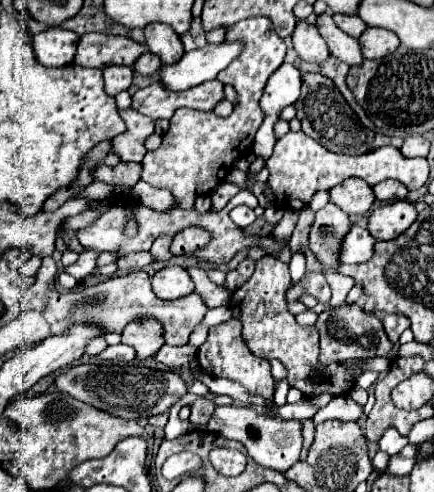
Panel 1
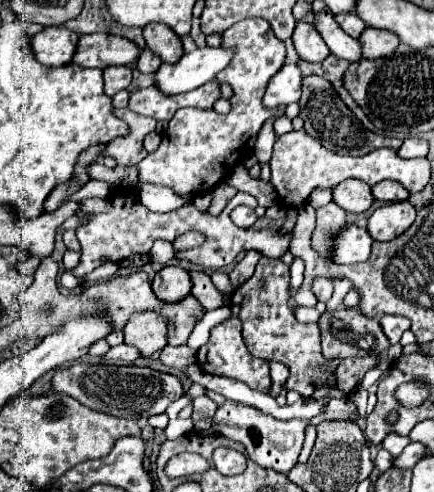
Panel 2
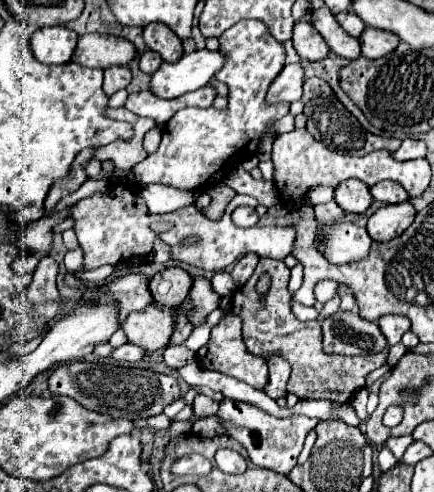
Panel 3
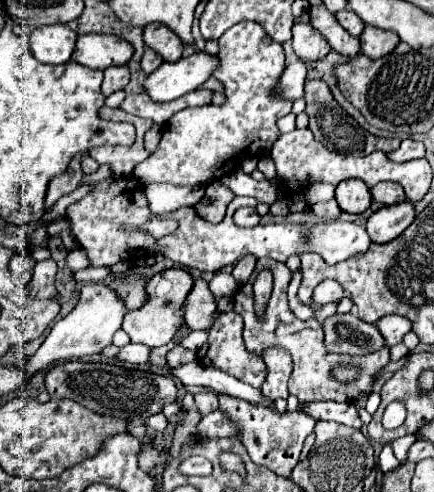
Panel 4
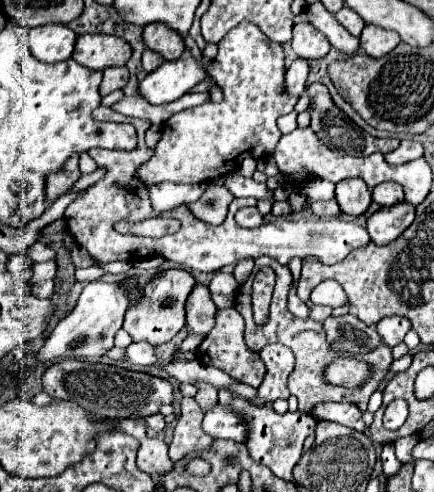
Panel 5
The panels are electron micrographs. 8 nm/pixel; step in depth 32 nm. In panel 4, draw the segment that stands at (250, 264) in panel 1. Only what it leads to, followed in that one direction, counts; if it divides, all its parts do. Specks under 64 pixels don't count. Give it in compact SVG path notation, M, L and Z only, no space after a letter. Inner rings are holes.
M246 256L246 258L242 258L242 260L234 266L232 276L236 278L238 284L244 284L244 282L250 278L250 274L252 274L252 270L254 270L254 264L256 264L256 258L254 258L254 256Z

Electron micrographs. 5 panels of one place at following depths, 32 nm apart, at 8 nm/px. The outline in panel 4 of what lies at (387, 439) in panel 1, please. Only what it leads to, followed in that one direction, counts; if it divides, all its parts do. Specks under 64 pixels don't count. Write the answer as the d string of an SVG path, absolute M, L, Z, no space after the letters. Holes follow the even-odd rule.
M404 436L404 438L398 438L398 440L390 442L392 448L394 448L394 456L396 456L398 460L406 460L406 458L408 458L408 450L410 450L410 446L412 446L414 442L416 442L416 436Z

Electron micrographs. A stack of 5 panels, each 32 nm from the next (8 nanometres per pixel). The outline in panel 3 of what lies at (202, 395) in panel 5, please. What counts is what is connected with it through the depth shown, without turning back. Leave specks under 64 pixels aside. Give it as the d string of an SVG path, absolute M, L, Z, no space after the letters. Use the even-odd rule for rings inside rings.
M196 396L194 398L194 412L198 418L204 418L204 416L210 416L218 410L218 402L210 396Z

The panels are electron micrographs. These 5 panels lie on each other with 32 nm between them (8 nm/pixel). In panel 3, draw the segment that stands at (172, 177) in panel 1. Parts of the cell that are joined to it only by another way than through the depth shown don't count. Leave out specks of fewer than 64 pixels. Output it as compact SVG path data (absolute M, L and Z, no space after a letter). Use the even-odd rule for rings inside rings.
M240 20L240 24L228 28L218 40L226 62L214 77L228 86L228 106L224 110L210 106L176 112L162 132L158 150L134 168L134 176L140 184L168 184L182 190L204 190L224 178L226 168L238 162L250 142L258 140L260 144L266 134L276 138L274 122L290 112L290 104L268 104L266 92L284 68L284 46L268 36L268 28L264 28L260 20Z

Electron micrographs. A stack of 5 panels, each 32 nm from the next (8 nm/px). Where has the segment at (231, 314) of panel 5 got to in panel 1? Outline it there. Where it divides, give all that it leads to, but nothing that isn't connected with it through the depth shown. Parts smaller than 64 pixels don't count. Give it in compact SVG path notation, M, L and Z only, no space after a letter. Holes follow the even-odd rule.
M236 318L224 322L224 324L218 324L218 326L214 326L214 328L210 328L208 340L198 348L198 366L200 366L206 374L224 376L224 378L228 378L228 380L234 380L234 382L244 384L252 394L260 394L260 396L272 398L272 396L274 396L274 384L272 384L270 364L268 364L268 360L256 358L256 356L248 350L248 346L244 344L244 340L242 340L242 336L240 336L240 330L242 330L242 324L240 324L240 320L236 320Z

